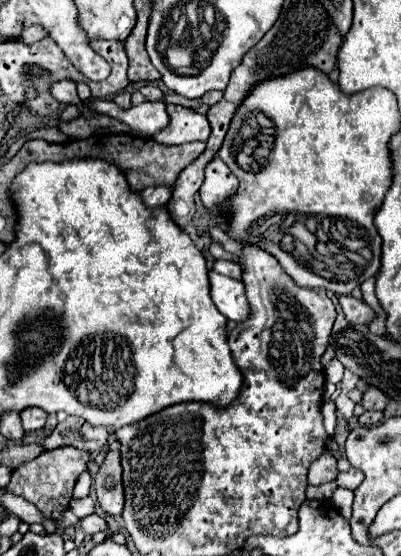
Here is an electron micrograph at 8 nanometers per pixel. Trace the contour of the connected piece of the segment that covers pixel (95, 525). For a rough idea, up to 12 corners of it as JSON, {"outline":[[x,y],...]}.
{"outline":[[91,514],[81,518],[85,534],[105,532],[107,522]]}

